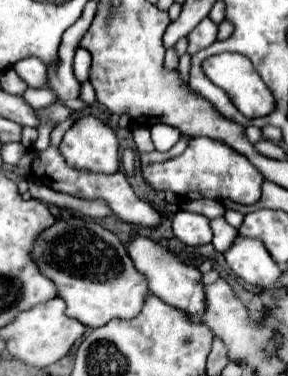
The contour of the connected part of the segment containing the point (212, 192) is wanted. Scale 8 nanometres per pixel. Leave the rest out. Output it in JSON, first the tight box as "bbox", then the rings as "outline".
{"bbox":[140,136,262,204],"outline":[[[206,136],[188,140],[188,146],[182,154],[154,162],[150,166],[140,166],[144,182],[148,182],[158,192],[174,192],[180,198],[198,200],[198,198],[212,198],[212,200],[232,200],[238,204],[254,204],[262,196],[262,172],[244,156],[234,152],[228,144],[218,140],[210,140]]]}

